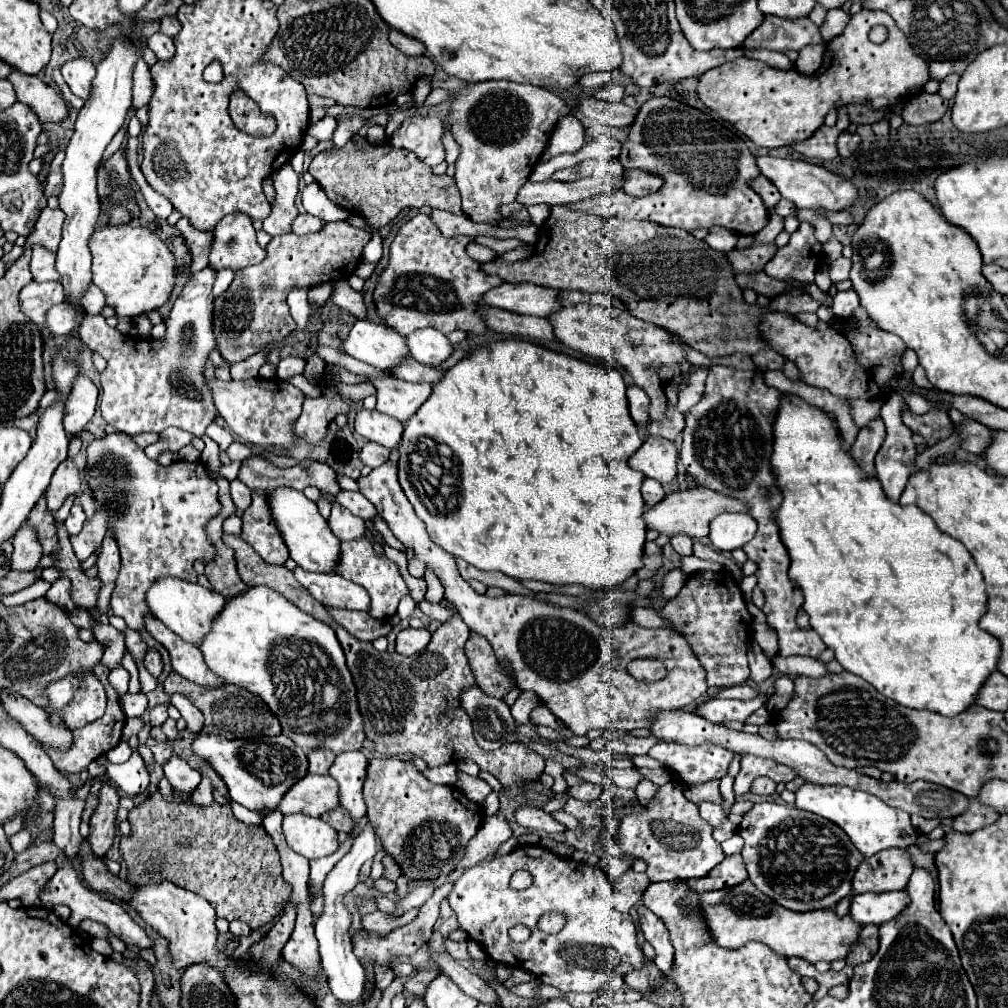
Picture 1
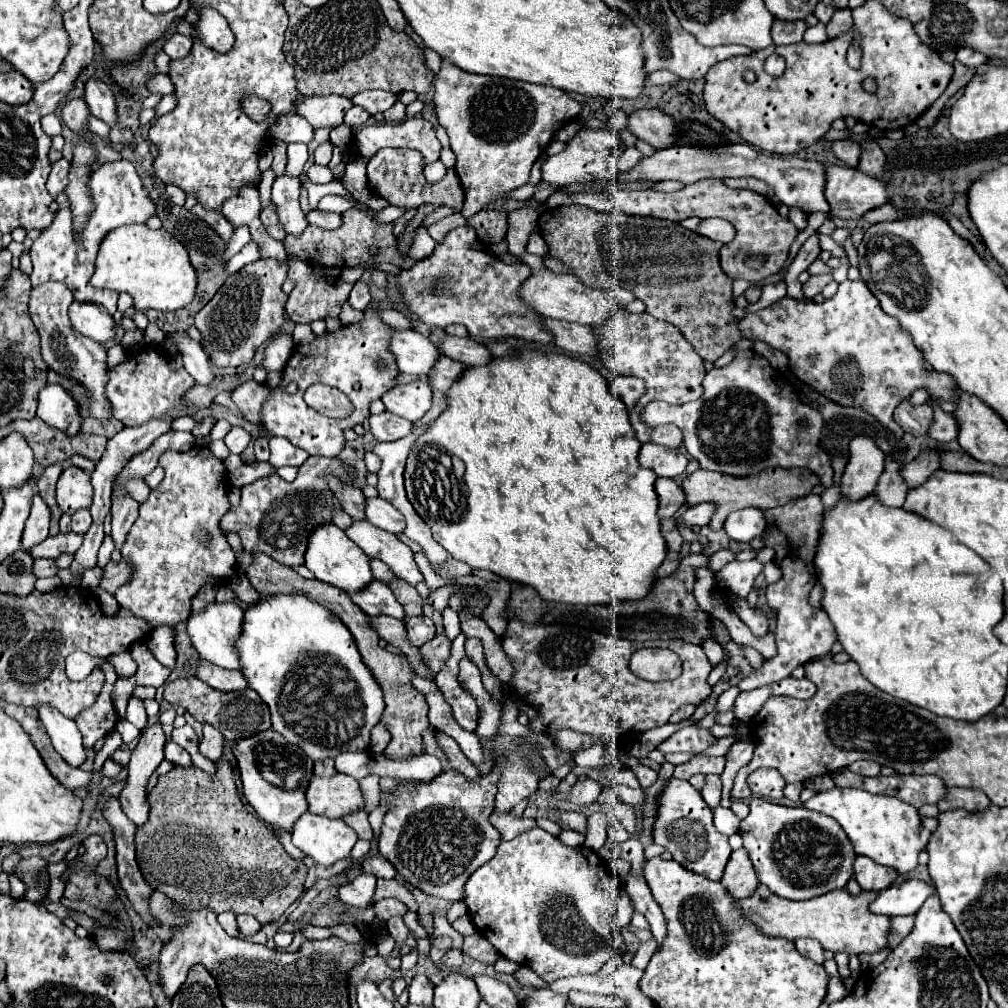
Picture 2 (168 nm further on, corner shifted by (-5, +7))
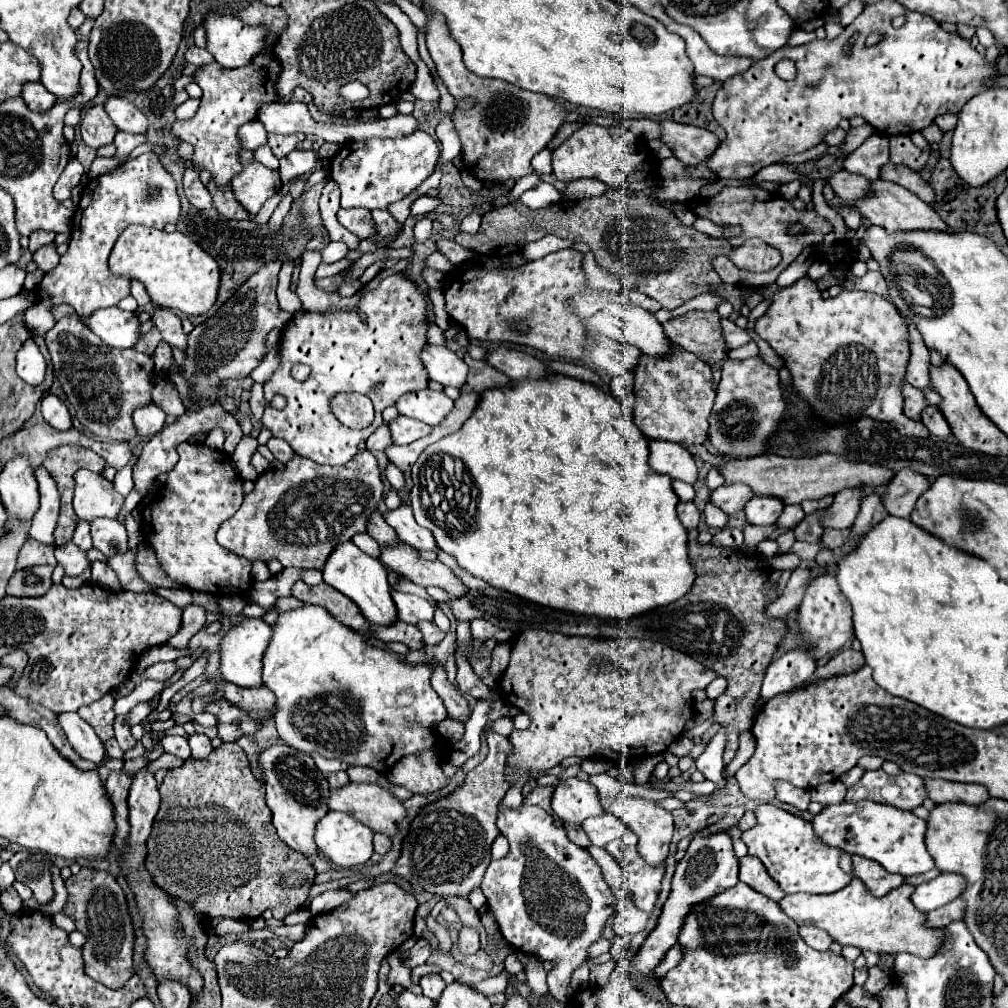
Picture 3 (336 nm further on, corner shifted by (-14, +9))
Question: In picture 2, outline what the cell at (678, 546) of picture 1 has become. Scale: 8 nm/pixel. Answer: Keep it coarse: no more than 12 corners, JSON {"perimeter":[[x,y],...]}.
{"perimeter":[[711,505],[691,507],[681,515],[687,527],[703,527],[711,519]]}

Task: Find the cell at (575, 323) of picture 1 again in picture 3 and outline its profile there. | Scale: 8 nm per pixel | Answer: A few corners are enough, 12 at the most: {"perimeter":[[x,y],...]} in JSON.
{"perimeter":[[674,345],[634,373],[650,439],[708,439],[712,369]]}

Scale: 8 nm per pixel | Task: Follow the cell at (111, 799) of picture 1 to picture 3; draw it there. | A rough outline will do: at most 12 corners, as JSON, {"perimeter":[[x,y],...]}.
{"perimeter":[[108,871],[66,879],[62,913],[86,937],[86,975],[134,975],[134,929]]}

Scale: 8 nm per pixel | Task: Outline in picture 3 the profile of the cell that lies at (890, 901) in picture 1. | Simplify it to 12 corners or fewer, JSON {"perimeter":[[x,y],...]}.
{"perimeter":[[940,873],[916,887],[912,901],[934,911],[966,889],[960,873]]}

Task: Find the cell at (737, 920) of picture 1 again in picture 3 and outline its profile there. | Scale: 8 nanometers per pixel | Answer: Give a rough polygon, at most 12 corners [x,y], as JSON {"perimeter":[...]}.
{"perimeter":[[852,879],[828,897],[786,895],[798,925],[880,955],[940,953],[912,885],[872,897]]}

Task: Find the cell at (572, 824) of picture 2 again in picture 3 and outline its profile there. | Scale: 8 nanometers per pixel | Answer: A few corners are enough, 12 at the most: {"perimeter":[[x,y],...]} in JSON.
{"perimeter":[[610,813],[584,821],[592,845],[604,847],[628,827]]}

